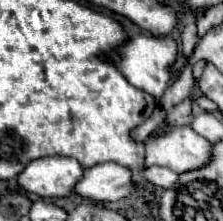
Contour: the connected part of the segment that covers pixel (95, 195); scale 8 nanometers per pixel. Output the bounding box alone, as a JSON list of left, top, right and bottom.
[73,163,131,201]

